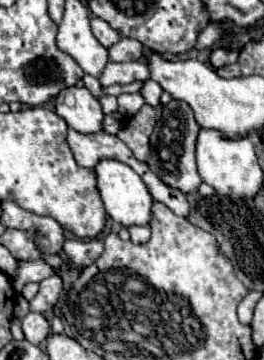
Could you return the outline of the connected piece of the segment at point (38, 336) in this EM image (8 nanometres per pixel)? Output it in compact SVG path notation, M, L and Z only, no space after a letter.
M29 312L23 320L21 320L21 326L23 326L23 334L25 338L31 342L31 344L43 344L43 340L49 336L51 328L49 328L49 322L45 320L43 314L39 312Z

